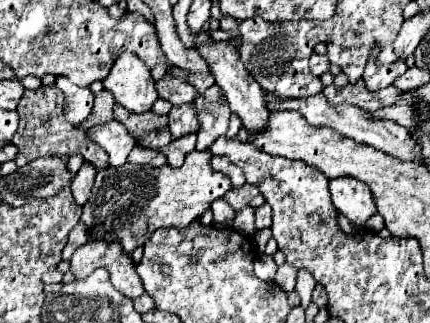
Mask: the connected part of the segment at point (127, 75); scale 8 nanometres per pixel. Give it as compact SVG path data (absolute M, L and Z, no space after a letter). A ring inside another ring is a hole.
M122 52L116 58L102 84L108 92L112 92L116 104L122 104L130 112L144 114L158 100L150 68L142 66L142 60L138 60L132 52Z

